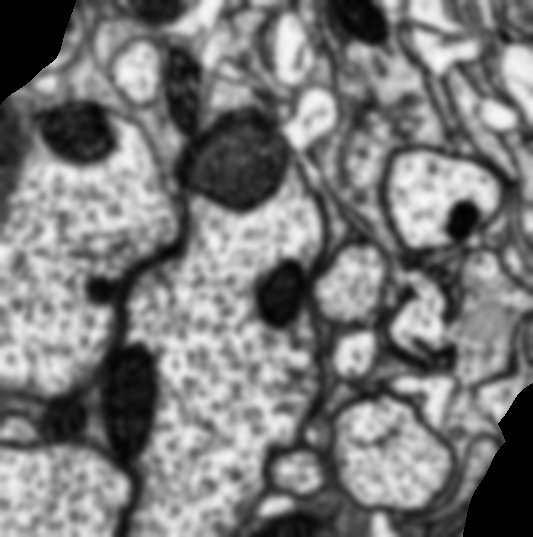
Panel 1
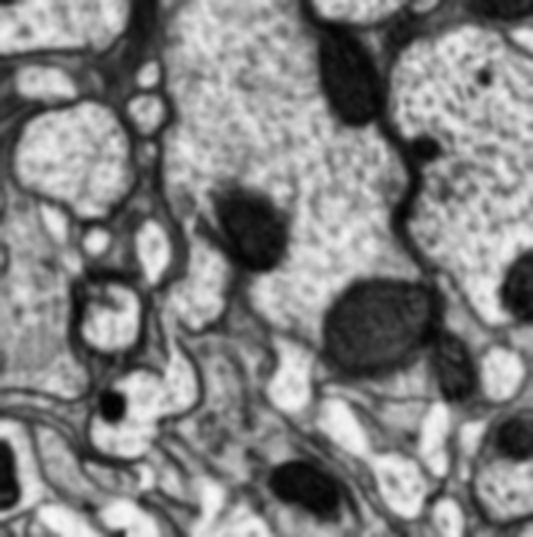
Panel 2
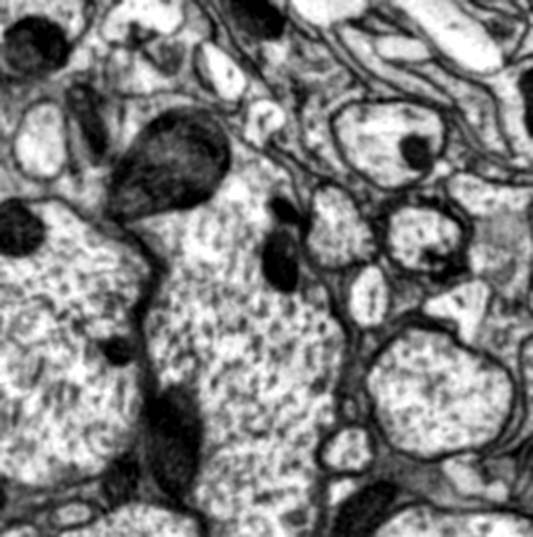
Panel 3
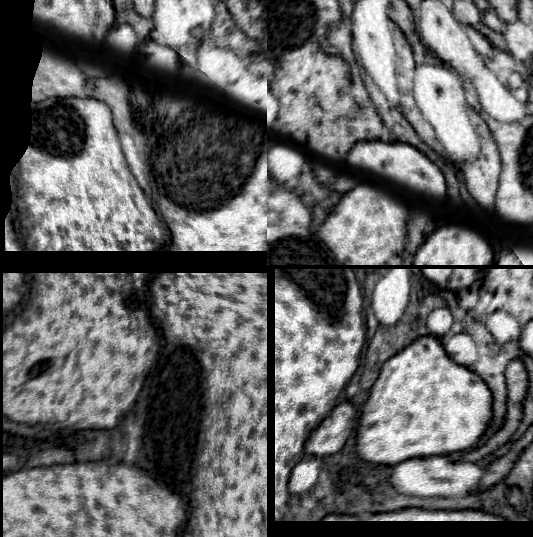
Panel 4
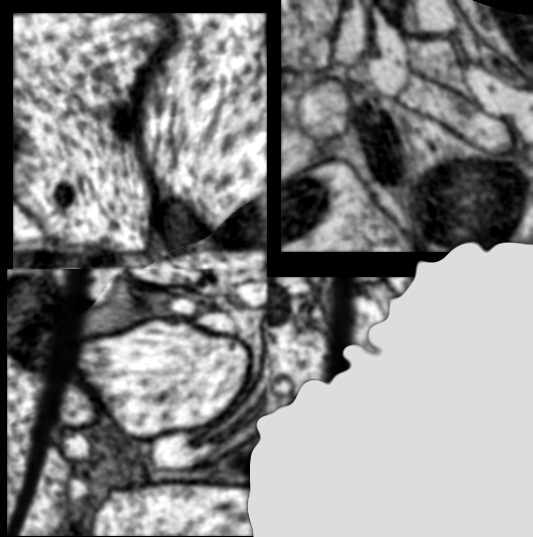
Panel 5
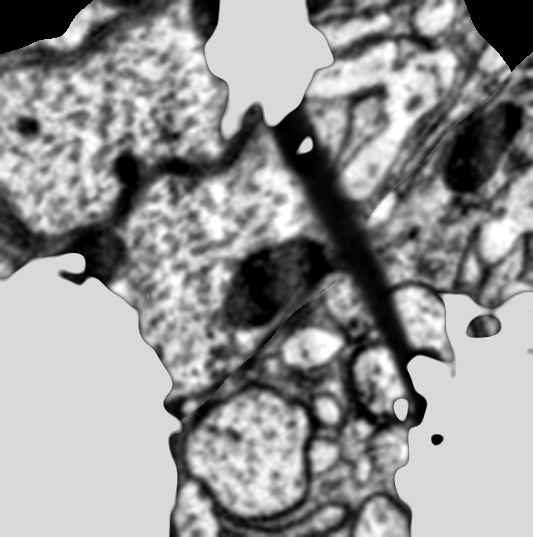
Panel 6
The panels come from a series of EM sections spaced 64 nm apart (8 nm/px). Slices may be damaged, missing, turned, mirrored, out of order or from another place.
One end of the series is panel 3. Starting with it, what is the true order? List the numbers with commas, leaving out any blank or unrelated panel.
3, 1, 2, 6, 4, 5

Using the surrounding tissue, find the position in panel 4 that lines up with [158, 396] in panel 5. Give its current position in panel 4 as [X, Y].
[404, 426]

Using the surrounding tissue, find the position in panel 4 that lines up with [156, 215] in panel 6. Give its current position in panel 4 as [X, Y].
[181, 304]

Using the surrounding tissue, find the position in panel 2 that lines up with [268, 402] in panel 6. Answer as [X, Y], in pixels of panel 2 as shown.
[116, 188]

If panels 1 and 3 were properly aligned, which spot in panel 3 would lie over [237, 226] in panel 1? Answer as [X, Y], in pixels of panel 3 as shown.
[206, 223]

